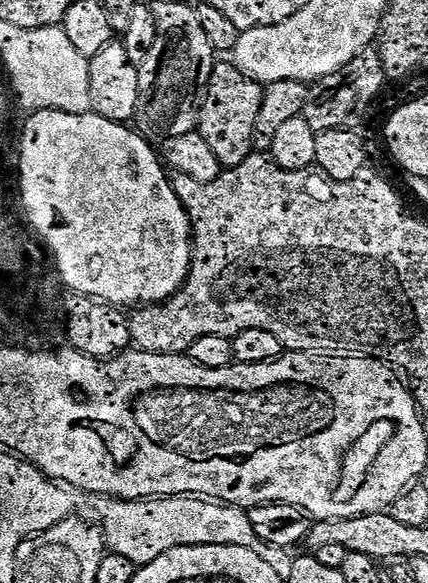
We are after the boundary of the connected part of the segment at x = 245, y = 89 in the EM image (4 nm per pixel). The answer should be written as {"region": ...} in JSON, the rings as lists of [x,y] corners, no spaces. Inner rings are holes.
{"region":[[[229,60],[221,61],[209,70],[204,96],[196,109],[196,133],[202,145],[212,147],[222,166],[229,167],[251,156],[255,148],[254,128],[260,115],[264,85],[263,82],[253,81],[255,78],[251,74],[242,72]]]}

